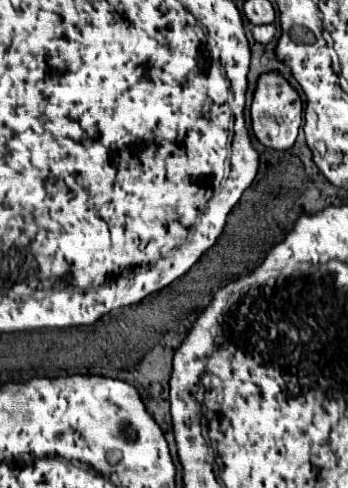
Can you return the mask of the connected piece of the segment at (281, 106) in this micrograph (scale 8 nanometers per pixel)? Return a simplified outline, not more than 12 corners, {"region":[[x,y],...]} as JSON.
{"region":[[264,72],[250,116],[264,146],[288,150],[302,98],[280,72]]}

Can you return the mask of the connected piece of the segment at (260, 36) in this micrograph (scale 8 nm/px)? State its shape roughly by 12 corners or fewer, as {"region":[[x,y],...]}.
{"region":[[274,24],[254,26],[258,42],[268,44],[276,34]]}

